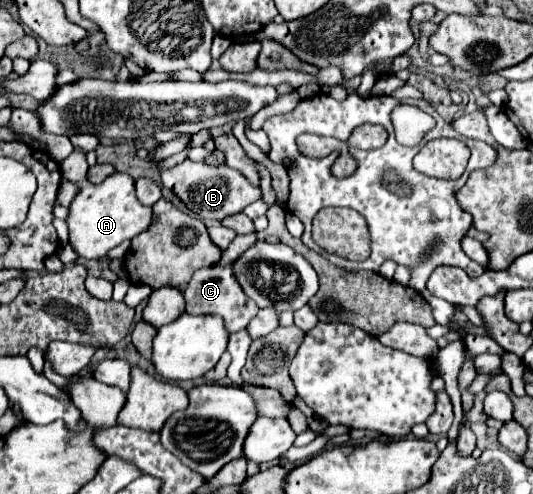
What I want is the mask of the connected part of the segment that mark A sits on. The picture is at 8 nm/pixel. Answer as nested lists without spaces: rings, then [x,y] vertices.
[[[73,150],[63,162],[61,162],[63,176],[79,186],[79,194],[75,196],[71,204],[71,212],[67,218],[69,236],[75,252],[83,258],[103,258],[111,248],[119,246],[123,240],[131,240],[145,232],[151,226],[151,206],[143,206],[135,196],[135,184],[133,178],[125,172],[115,172],[109,176],[103,184],[91,184],[87,182],[87,162],[85,152]]]

